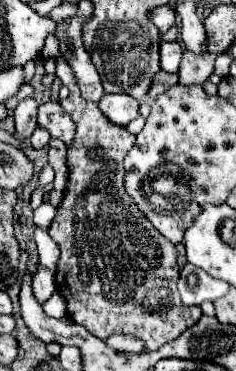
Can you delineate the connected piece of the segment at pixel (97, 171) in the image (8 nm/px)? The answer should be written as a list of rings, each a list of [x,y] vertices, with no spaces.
[[[49,35],[44,43],[43,58],[56,59],[56,75],[70,89],[70,95],[60,101],[60,107],[76,123],[76,137],[68,147],[70,177],[64,201],[58,205],[56,217],[48,229],[50,237],[56,241],[62,253],[56,271],[56,287],[66,297],[70,319],[78,325],[84,325],[98,339],[108,339],[112,333],[134,335],[142,339],[148,345],[148,349],[156,351],[158,347],[176,339],[180,333],[192,327],[202,317],[202,311],[200,307],[186,307],[180,301],[176,289],[180,273],[180,267],[176,263],[176,247],[172,243],[166,243],[166,239],[156,229],[152,229],[152,223],[148,223],[148,219],[140,215],[138,207],[132,203],[132,199],[128,199],[128,193],[124,191],[122,161],[126,153],[134,147],[136,137],[128,133],[126,127],[116,127],[114,123],[108,123],[108,119],[104,119],[96,103],[80,99],[80,89],[76,87],[72,69],[66,65],[58,47],[58,39]]]

